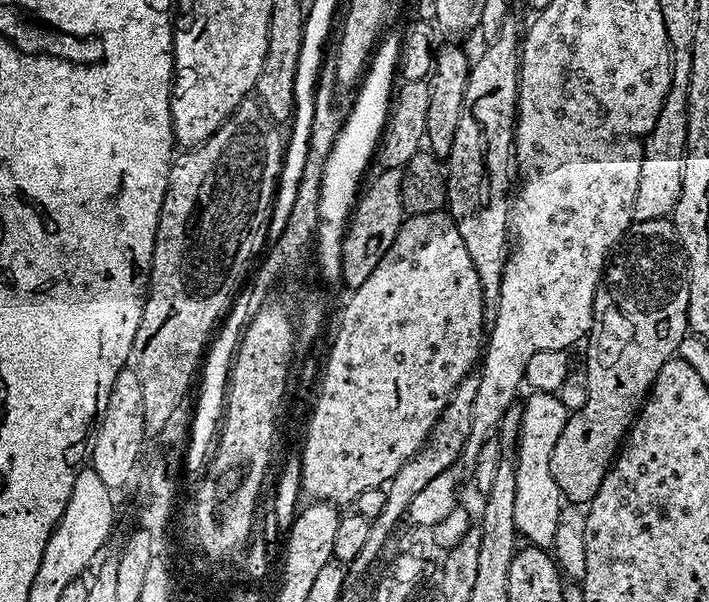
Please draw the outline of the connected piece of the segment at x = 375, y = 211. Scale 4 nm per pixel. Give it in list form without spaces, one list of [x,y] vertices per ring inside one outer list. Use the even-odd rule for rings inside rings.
[[[385,168],[377,173],[376,181],[359,193],[356,206],[352,209],[352,219],[348,221],[348,232],[344,236],[340,275],[342,284],[345,284],[348,290],[362,286],[362,282],[366,282],[370,274],[374,274],[374,266],[382,262],[382,254],[390,250],[390,242],[394,242],[400,225],[406,219],[400,197],[401,169]]]

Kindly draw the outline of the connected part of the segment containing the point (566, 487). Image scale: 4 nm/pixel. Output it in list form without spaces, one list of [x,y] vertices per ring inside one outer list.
[[[671,219],[638,220],[631,224],[600,274],[592,315],[596,360],[586,364],[589,398],[584,406],[569,415],[550,456],[550,472],[560,487],[563,499],[579,506],[587,505],[598,494],[612,461],[622,447],[622,441],[648,398],[652,383],[658,378],[658,370],[662,370],[665,362],[677,355],[679,343],[689,335],[688,270]]]

